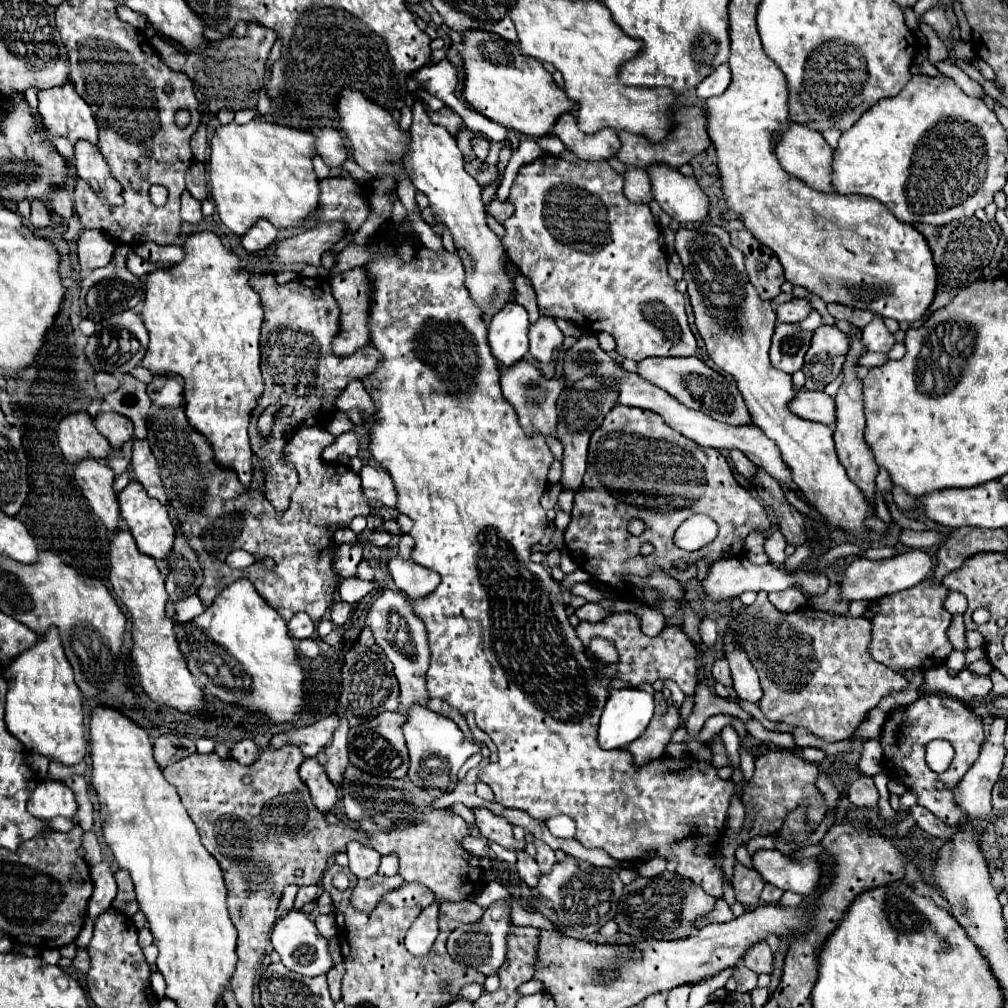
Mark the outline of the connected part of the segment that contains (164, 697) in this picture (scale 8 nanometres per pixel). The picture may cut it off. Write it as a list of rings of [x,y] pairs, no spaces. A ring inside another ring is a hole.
[[[117,530],[109,540],[109,562],[111,562],[109,582],[113,586],[113,592],[117,594],[117,598],[131,616],[131,640],[133,640],[131,658],[137,666],[143,690],[157,704],[175,708],[179,712],[205,714],[203,690],[189,674],[185,658],[181,656],[181,650],[177,646],[177,638],[173,632],[175,620],[165,616],[167,590],[155,560],[137,550],[137,544],[133,542],[129,530]]]

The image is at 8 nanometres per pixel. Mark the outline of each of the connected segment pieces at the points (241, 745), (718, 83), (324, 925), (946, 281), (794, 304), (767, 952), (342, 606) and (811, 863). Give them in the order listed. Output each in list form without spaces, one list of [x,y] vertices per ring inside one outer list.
[[[241,740],[233,746],[231,750],[231,756],[241,762],[241,764],[249,764],[249,762],[255,762],[257,758],[257,746],[253,740]]]
[[[721,64],[719,68],[715,68],[699,86],[697,86],[697,96],[701,98],[711,98],[711,96],[719,96],[721,92],[725,92],[725,88],[731,82],[731,72],[729,72],[729,64]]]
[[[319,914],[319,916],[315,918],[315,926],[317,926],[317,930],[319,930],[325,938],[331,938],[331,936],[337,934],[333,914]]]
[[[963,218],[957,222],[951,222],[949,226],[925,226],[925,224],[915,224],[915,228],[927,238],[929,248],[935,258],[935,266],[939,272],[939,286],[937,286],[937,296],[933,300],[933,306],[929,312],[947,306],[961,288],[973,284],[977,278],[981,278],[983,268],[989,264],[995,248],[997,248],[997,234],[989,224],[983,224],[981,220],[973,218]]]
[[[795,298],[791,302],[785,302],[785,304],[777,306],[777,322],[785,322],[785,324],[801,322],[809,316],[811,310],[813,308],[811,308],[807,298]]]
[[[767,942],[753,944],[741,958],[741,962],[753,970],[755,974],[771,974],[773,970],[773,954]]]
[[[335,602],[333,606],[331,606],[331,620],[335,622],[335,624],[343,624],[345,620],[347,620],[347,616],[349,616],[349,612],[355,608],[357,604],[345,604],[345,602]]]
[[[757,850],[753,856],[755,870],[765,882],[781,888],[783,892],[811,894],[819,882],[819,862],[817,858],[791,860],[779,850]]]

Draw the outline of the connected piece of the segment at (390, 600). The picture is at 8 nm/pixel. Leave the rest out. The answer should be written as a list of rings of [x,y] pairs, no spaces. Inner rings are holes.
[[[385,590],[377,600],[373,602],[369,614],[367,614],[367,626],[373,630],[375,642],[385,650],[387,658],[395,666],[395,676],[399,680],[401,688],[401,708],[411,706],[413,702],[419,702],[425,706],[429,694],[425,688],[425,672],[429,668],[429,642],[427,642],[427,630],[423,626],[423,620],[413,612],[411,600],[395,590]]]

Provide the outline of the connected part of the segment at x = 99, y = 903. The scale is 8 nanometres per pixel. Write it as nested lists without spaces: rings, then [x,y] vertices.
[[[99,862],[91,866],[91,880],[93,880],[93,896],[87,904],[87,914],[91,920],[97,920],[103,912],[107,912],[115,900],[117,884],[113,878],[113,868],[109,862]]]

